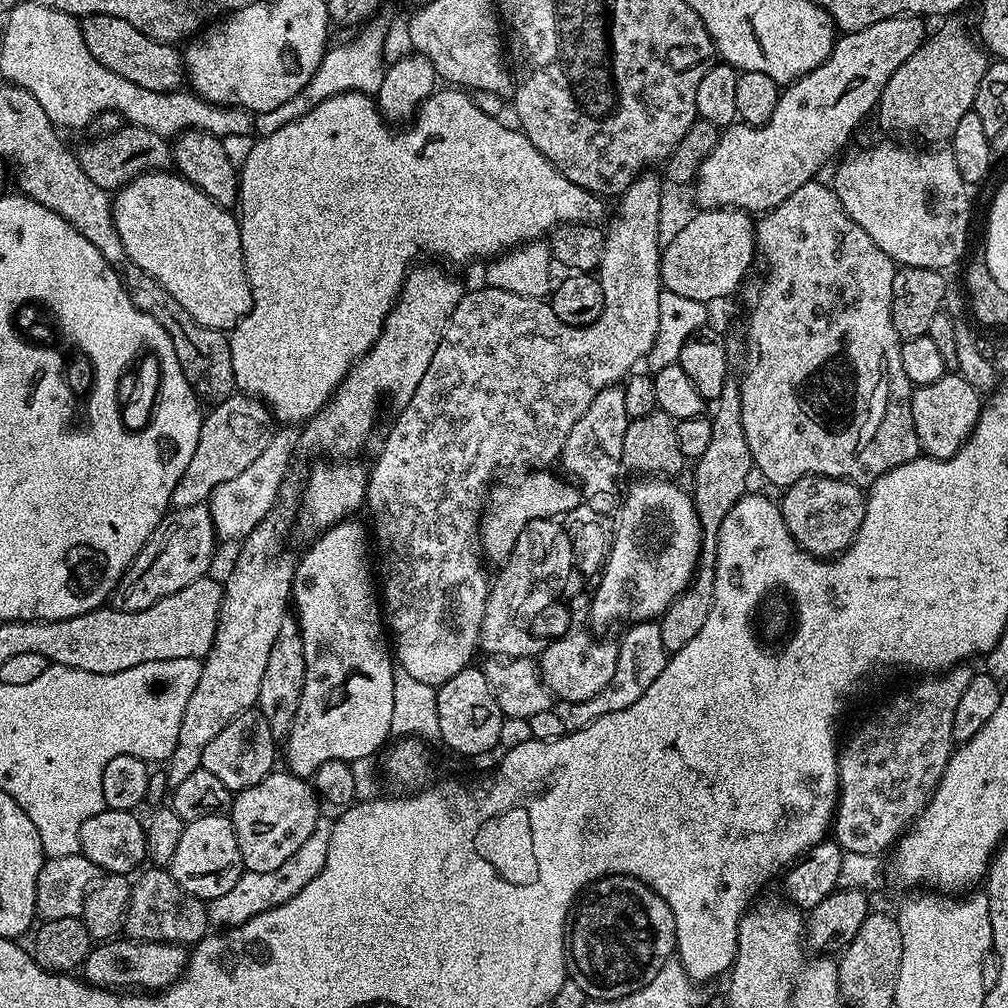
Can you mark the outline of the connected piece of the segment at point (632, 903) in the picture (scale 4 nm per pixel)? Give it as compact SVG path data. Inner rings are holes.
M603 876L601 880L594 884L589 884L583 892L580 893L577 901L572 906L571 913L566 925L566 972L572 980L585 993L587 999L620 999L624 995L630 994L636 988L644 984L645 981L654 978L658 974L666 961L674 956L676 952L676 923L674 914L670 906L652 889L650 886L643 884L641 880L635 880L632 876Z

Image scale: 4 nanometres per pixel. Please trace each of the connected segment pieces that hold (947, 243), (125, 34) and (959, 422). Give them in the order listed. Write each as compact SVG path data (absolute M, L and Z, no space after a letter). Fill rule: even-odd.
M876 144L873 148L849 151L835 165L836 173L830 179L830 187L838 202L842 202L846 214L850 214L850 218L854 218L854 222L858 222L858 226L862 226L862 230L866 230L866 234L870 234L870 238L874 238L874 242L897 265L948 270L951 264L959 262L968 244L968 223L972 220L972 200L968 197L970 186L962 174L958 174L951 151L944 149L943 152L940 146L920 147L924 148Z
M94 14L83 17L79 25L82 42L86 42L86 50L90 50L92 57L102 66L106 66L106 70L118 74L118 78L126 78L126 82L134 82L134 86L142 86L142 90L165 94L175 93L181 87L179 84L185 83L186 73L181 49L171 43L150 38L145 32L130 26L126 18Z
M946 374L938 378L938 382L913 387L914 430L918 434L923 455L932 456L935 460L945 460L953 456L968 441L968 436L980 417L981 407L981 393L959 374Z

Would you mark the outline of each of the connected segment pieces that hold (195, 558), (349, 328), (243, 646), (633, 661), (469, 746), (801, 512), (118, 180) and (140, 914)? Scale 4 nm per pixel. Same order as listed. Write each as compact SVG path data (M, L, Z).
M207 503L189 508L172 508L162 518L154 534L150 534L146 546L142 546L132 565L122 574L110 597L111 607L123 612L137 612L146 610L146 606L154 606L154 602L170 594L178 594L182 586L190 586L190 582L209 575L208 567L216 556L216 544L218 537Z
M448 86L437 90L425 100L410 126L400 126L395 132L393 125L380 114L376 101L363 92L339 92L318 103L308 114L290 122L288 125L273 127L248 152L244 165L239 165L240 194L238 197L238 219L242 254L246 274L252 291L252 308L231 329L228 345L230 362L234 362L236 388L245 396L254 396L268 405L269 412L281 425L300 426L324 409L324 403L334 394L334 390L344 381L353 364L360 360L374 346L384 329L386 318L392 312L404 277L413 267L415 256L425 252L428 256L441 256L452 264L468 264L483 256L495 258L507 253L515 244L527 240L547 237L553 228L560 224L583 224L596 222L604 212L605 201L597 198L582 186L567 180L556 167L530 143L524 133L515 127L507 128L503 119L490 117L475 105L467 91Z
M286 482L280 487L280 498L276 501L275 506L266 514L266 518L262 518L262 522L258 522L258 526L254 526L254 530L250 530L250 534L239 545L240 553L236 556L236 561L232 564L232 573L228 576L228 581L223 581L222 587L224 589L224 597L220 603L220 617L216 623L216 637L212 643L212 649L208 655L203 657L200 666L200 677L198 678L198 686L194 686L194 694L190 694L190 702L186 702L186 710L182 714L182 726L178 726L178 742L174 746L174 754L168 761L166 761L166 771L168 773L168 787L169 789L176 788L180 782L190 774L194 774L194 770L200 768L202 762L202 754L206 751L206 746L211 740L222 731L222 726L226 726L226 722L230 722L234 718L238 718L238 714L256 708L256 699L258 698L258 690L262 686L262 673L266 670L266 662L270 658L270 649L274 646L274 638L278 638L278 629L282 626L282 618L289 615L290 601L292 599L292 579L296 576L296 566L298 563L297 557L291 556L290 553L284 552L284 539L288 536L288 531L291 530L292 524L294 528L294 521L298 516L298 501L301 499L302 492L298 487L295 488L292 482Z
M637 621L633 623L620 638L617 665L614 668L610 683L601 693L586 702L571 704L564 712L565 723L571 731L585 728L590 722L602 717L603 714L628 709L649 689L651 682L658 678L665 669L668 653L662 643L659 623L655 621Z
M469 666L454 674L450 682L437 687L436 697L439 739L444 740L446 747L453 748L464 756L480 756L499 742L506 717L494 694L490 694L490 682L486 682L486 674L479 667Z
M803 476L779 497L780 513L790 534L811 556L836 558L854 542L864 517L866 492L859 484L829 476Z
M127 123L116 131L99 135L98 139L77 147L76 153L82 170L90 177L90 182L109 192L120 191L143 172L163 171L171 165L169 141L137 124Z
M160 866L149 869L149 872L141 871L135 877L124 919L123 935L127 939L142 940L146 944L196 945L210 932L207 903L182 890L171 871Z

